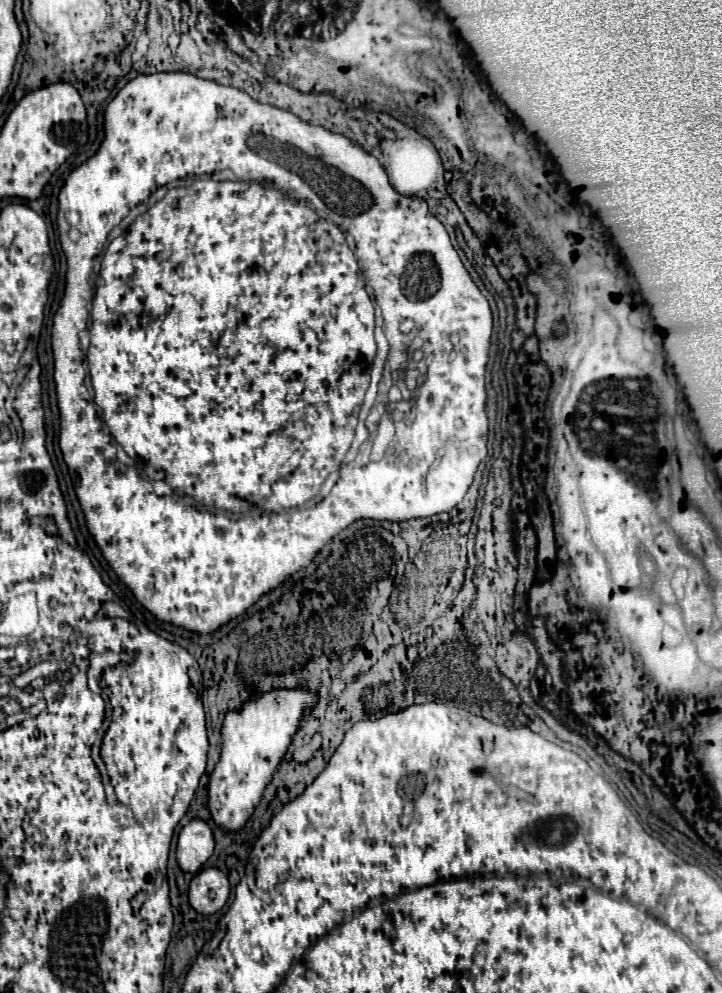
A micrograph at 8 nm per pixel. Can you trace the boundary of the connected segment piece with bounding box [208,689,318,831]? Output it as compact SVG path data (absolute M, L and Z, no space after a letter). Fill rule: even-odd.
M302 689L272 691L256 695L256 699L246 703L240 711L226 713L222 725L222 755L220 763L210 775L208 791L208 807L218 825L234 831L248 821L262 797L266 783L272 779L272 773L282 761L286 747L298 729L300 717L306 715L306 711L316 703L318 695Z

